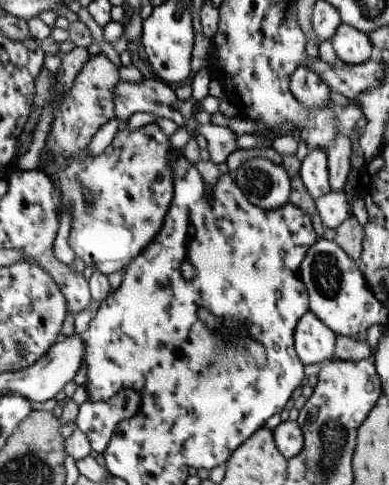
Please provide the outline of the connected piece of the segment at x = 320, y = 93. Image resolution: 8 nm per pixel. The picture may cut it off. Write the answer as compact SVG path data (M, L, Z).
M305 65L294 70L290 76L289 88L296 100L308 108L324 108L332 102L328 83Z

